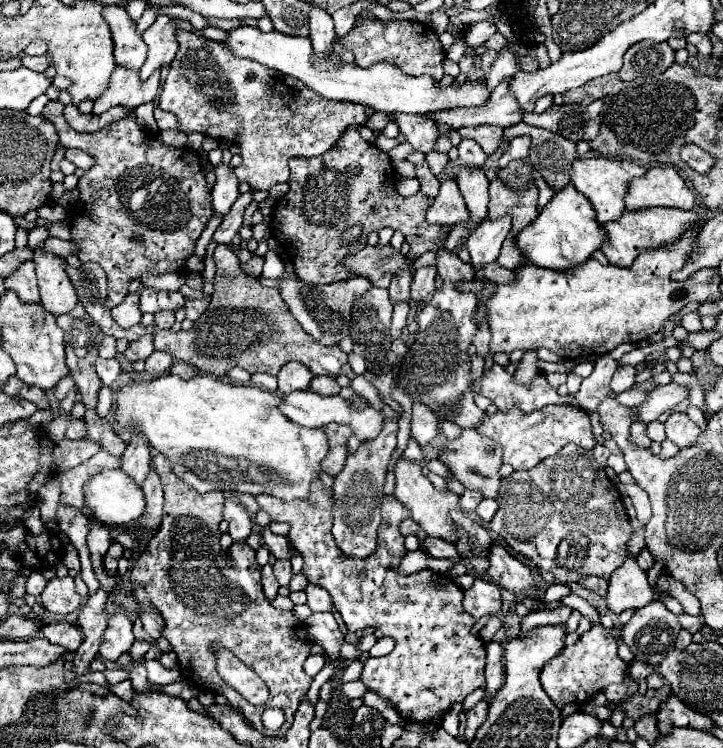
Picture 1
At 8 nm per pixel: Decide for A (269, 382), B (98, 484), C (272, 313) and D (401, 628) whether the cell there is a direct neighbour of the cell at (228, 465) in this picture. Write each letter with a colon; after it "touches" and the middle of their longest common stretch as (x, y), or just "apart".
A: touches (263, 388)
B: apart
C: touches (212, 375)
D: touches (285, 500)

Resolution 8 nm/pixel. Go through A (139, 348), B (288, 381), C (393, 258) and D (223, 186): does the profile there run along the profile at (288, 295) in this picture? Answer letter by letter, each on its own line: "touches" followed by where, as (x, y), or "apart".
A: apart
B: apart
C: touches (365, 276)
D: apart

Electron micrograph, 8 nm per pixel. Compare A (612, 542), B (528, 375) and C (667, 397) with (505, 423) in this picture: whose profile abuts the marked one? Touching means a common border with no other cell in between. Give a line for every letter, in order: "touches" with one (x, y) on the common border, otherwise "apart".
A: touches (555, 454)
B: apart
C: apart

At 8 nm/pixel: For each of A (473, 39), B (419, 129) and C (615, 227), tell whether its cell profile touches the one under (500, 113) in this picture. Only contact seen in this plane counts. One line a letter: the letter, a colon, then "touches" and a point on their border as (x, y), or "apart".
A: apart
B: touches (431, 119)
C: apart

